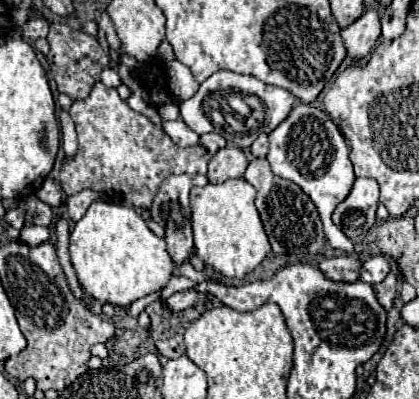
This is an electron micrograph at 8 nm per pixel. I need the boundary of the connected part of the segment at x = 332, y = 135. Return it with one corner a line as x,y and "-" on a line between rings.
297,105
289,113
289,117
273,131
269,133
269,155
267,161
271,165
271,171
277,177
289,179
297,183
315,203
323,227
325,237
335,249
343,249
347,253
353,253
353,243
343,235
343,231
331,221
331,215
335,207
349,195
355,175
353,165
349,161
349,149
345,143
345,137
341,135
339,127
329,119
329,115
313,105

